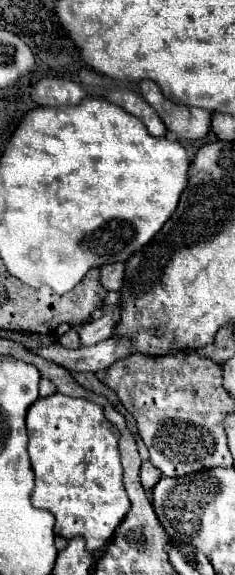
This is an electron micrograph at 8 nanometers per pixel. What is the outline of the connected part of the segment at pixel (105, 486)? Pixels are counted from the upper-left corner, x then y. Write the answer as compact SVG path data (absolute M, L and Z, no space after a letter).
M63 394L39 398L27 414L29 458L35 472L31 502L55 516L55 534L63 538L83 536L87 550L103 548L129 510L119 458L119 432L103 414L103 408Z

